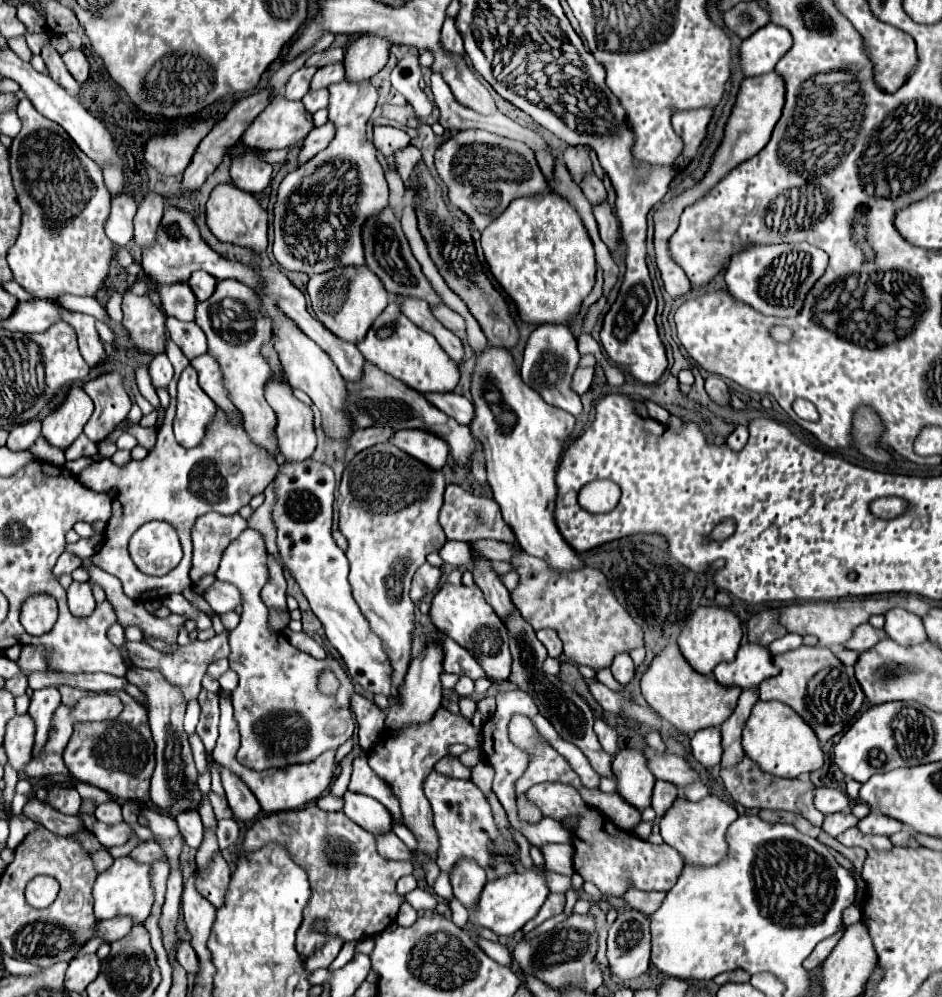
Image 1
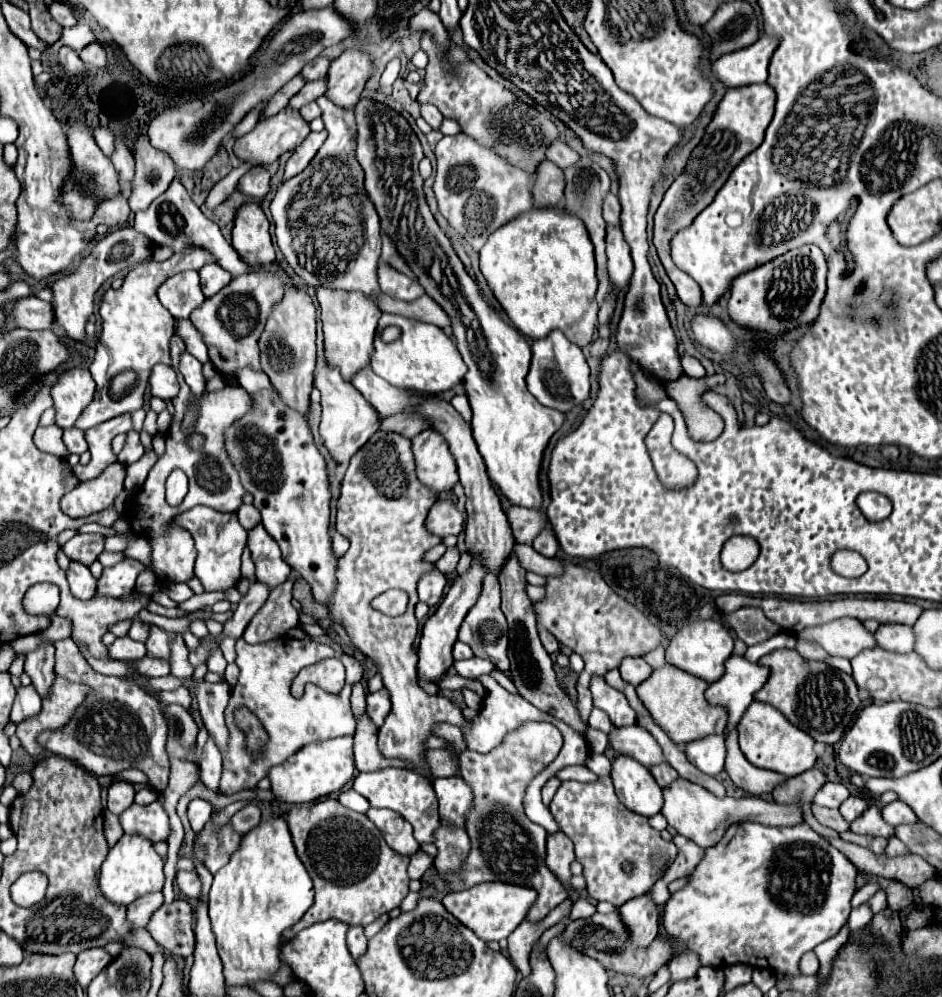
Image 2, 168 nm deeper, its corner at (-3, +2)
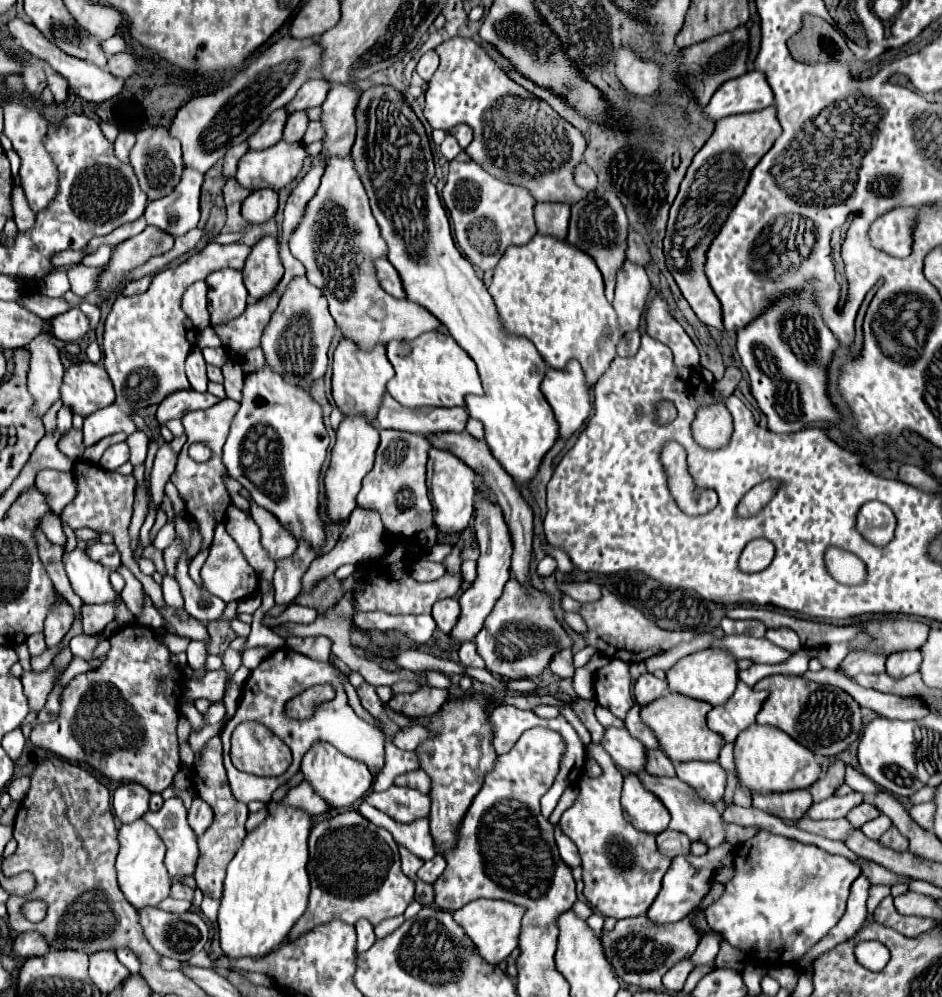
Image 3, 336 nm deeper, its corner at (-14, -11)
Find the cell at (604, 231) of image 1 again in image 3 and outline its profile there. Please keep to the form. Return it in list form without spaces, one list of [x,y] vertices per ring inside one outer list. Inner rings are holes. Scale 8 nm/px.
[[[626,260],[616,280],[616,298],[614,298],[614,310],[618,314],[620,328],[624,332],[632,332],[638,328],[642,312],[646,308],[648,292],[650,292],[650,280],[646,270]]]

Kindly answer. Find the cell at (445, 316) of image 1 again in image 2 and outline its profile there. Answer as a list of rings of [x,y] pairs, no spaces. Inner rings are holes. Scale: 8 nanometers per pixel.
[[[321,95],[317,99],[317,105],[323,111],[323,121],[329,137],[317,151],[317,157],[309,163],[309,167],[303,169],[301,175],[295,175],[287,181],[283,181],[271,201],[271,215],[275,221],[275,237],[277,245],[289,263],[289,267],[311,287],[329,287],[329,289],[345,289],[345,291],[363,291],[365,295],[371,295],[379,301],[379,309],[383,313],[395,313],[409,319],[417,319],[423,323],[437,325],[441,329],[451,327],[449,315],[433,301],[431,297],[421,297],[421,301],[393,301],[393,297],[385,297],[377,285],[377,261],[381,255],[381,237],[379,237],[379,215],[375,211],[373,201],[367,195],[365,189],[365,171],[359,165],[355,157],[357,147],[357,121],[355,121],[355,109],[345,109],[335,105],[331,99]]]

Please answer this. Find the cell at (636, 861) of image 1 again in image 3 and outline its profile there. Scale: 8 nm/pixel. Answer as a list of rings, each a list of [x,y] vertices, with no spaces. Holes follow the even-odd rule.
[[[596,742],[588,748],[590,756],[602,766],[602,776],[588,778],[582,776],[580,794],[576,802],[562,814],[560,828],[578,846],[582,858],[582,880],[584,896],[592,908],[602,912],[602,916],[612,916],[616,920],[646,914],[656,894],[660,892],[660,882],[670,868],[670,858],[664,858],[656,850],[654,834],[638,832],[620,810],[620,790],[622,774],[612,762],[610,754],[600,750]]]

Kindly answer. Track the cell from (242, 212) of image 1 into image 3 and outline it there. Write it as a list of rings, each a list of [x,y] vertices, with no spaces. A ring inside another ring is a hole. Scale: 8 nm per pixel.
[[[272,236],[262,238],[252,248],[242,274],[244,274],[244,284],[248,288],[248,294],[252,298],[262,300],[264,296],[272,294],[284,274],[284,268],[278,256],[278,240]]]

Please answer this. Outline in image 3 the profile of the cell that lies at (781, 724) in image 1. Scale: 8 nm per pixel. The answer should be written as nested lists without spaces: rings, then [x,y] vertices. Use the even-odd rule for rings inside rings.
[[[754,724],[752,728],[738,734],[734,742],[734,764],[740,778],[740,786],[750,794],[768,794],[768,792],[790,792],[798,788],[810,788],[820,776],[820,764],[814,760],[814,754],[796,744],[788,734],[774,726]]]

